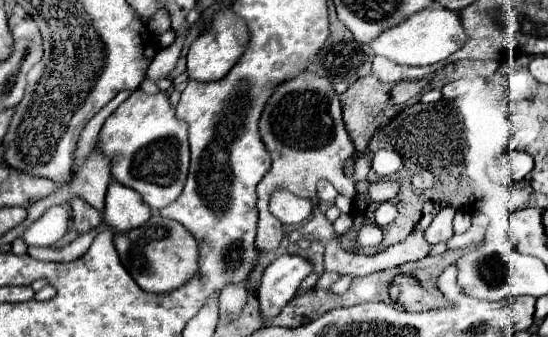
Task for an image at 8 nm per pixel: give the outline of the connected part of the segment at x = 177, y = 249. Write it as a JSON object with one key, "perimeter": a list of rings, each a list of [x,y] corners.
{"perimeter":[[[152,215],[152,219],[138,229],[132,229],[124,235],[114,235],[114,245],[122,259],[122,265],[134,277],[134,281],[150,293],[170,293],[190,279],[194,279],[200,271],[198,265],[198,241],[190,231],[186,231],[178,221],[164,219],[160,215]]]}

